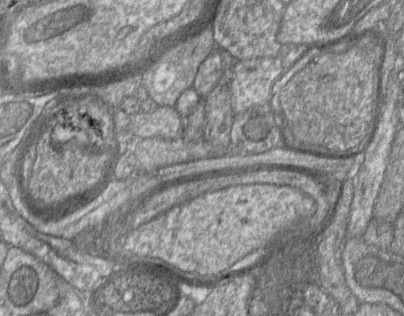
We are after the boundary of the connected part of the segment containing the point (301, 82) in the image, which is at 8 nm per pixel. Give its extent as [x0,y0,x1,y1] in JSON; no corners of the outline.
[280,39,380,156]

